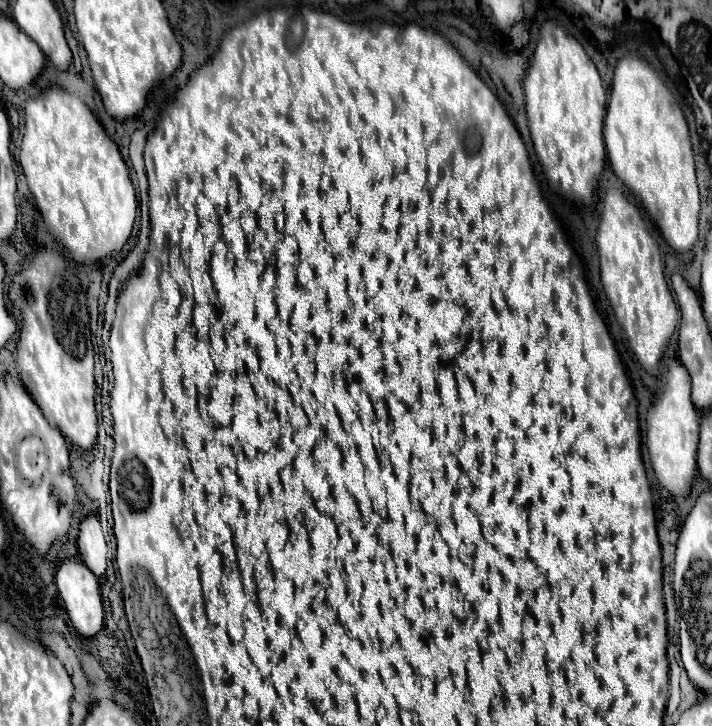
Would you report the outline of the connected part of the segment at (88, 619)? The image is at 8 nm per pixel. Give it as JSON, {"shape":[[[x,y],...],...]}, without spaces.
{"shape":[[[63,560],[59,564],[59,568],[57,568],[55,580],[57,580],[59,596],[61,596],[63,604],[65,604],[65,610],[69,614],[69,620],[71,620],[75,632],[79,636],[83,636],[83,638],[95,636],[103,628],[103,616],[105,616],[101,594],[99,594],[99,580],[95,578],[95,574],[83,562]]]}

